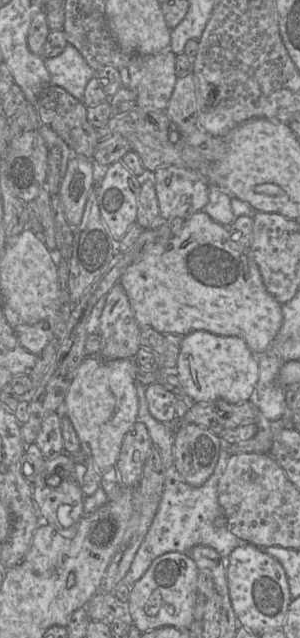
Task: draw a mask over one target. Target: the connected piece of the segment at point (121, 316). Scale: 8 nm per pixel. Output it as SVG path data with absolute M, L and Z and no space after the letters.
M117 282L106 295L100 316L101 336L99 356L103 359L135 359L140 345L140 327L135 319L128 296Z

